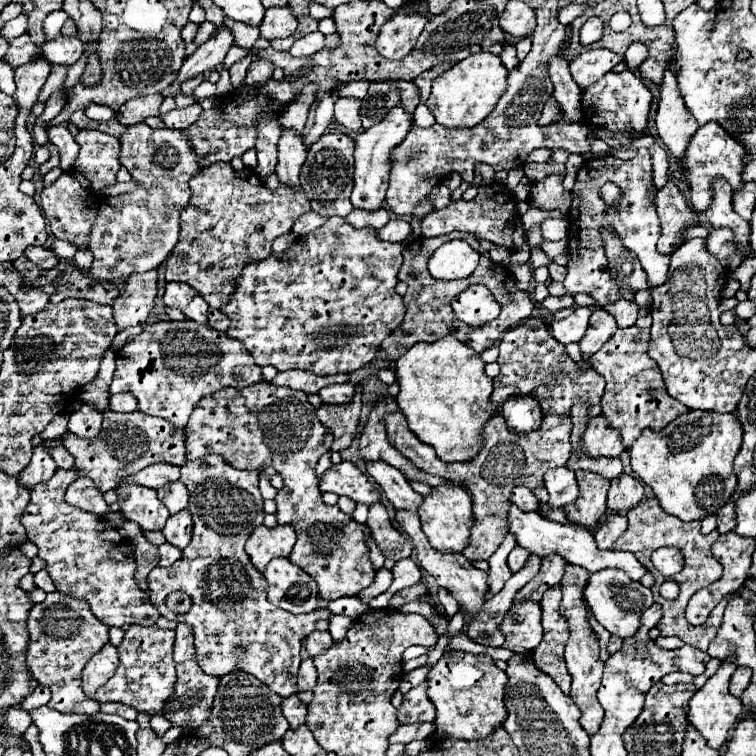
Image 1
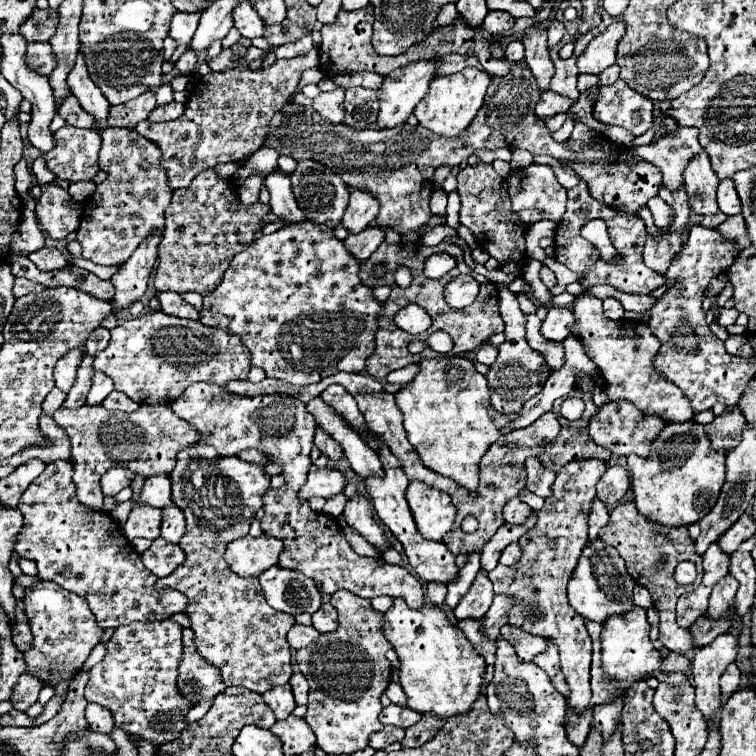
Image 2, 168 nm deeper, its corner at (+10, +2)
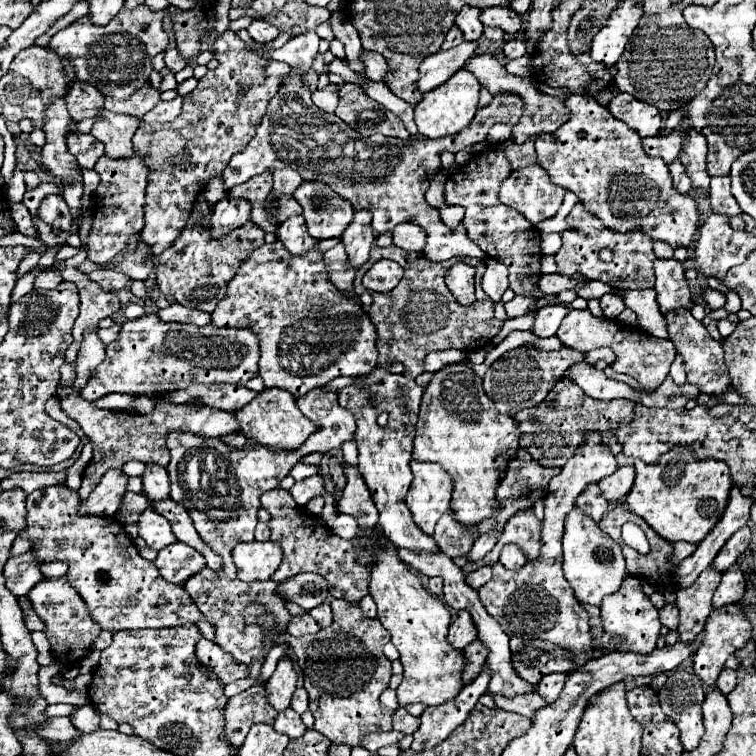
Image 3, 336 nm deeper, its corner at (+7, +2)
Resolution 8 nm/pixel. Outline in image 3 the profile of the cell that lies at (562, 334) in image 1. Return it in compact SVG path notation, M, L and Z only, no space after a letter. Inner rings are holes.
M547 305L547 307L541 307L537 311L537 319L535 319L535 325L531 327L531 331L539 337L553 337L557 335L557 329L563 321L563 317L567 315L569 307L565 305Z

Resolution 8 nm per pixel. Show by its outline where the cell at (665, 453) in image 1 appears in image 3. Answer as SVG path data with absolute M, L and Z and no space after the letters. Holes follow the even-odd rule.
M675 445L663 457L669 457L667 463L643 463L635 461L635 483L627 495L627 503L633 513L643 517L649 527L659 533L663 539L691 541L701 543L711 527L721 519L723 509L731 491L729 467L723 461L715 459L695 459L695 453L687 445Z

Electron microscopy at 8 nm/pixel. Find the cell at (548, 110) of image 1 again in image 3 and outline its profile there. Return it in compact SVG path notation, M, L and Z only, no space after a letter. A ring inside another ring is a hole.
M569 95L565 99L565 107L569 109L571 117L559 128L559 132L553 133L555 138L552 138L552 133L541 134L534 144L537 163L543 165L543 169L559 171L549 173L551 181L563 189L571 189L573 193L577 193L585 209L593 215L599 215L605 227L611 227L613 231L623 233L639 229L645 231L651 239L661 239L671 247L691 247L695 229L699 227L697 203L691 195L681 195L673 189L669 167L663 163L663 159L647 157L641 149L641 137L635 131L631 131L625 123L615 119L607 111L607 107L599 105L591 95Z

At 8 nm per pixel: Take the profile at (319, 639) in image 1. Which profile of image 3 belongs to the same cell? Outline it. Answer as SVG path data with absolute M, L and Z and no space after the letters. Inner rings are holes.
M303 615L303 617L293 617L289 627L287 627L287 633L293 635L293 637L303 637L303 635L311 635L311 633L317 633L319 631L319 625L315 623L315 619L311 619L311 615Z

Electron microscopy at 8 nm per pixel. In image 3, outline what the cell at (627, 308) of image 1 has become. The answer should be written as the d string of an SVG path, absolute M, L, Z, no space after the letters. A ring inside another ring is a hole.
M603 295L601 299L601 309L603 309L603 315L609 317L609 319L615 319L623 309L625 309L625 301L619 297L619 295Z

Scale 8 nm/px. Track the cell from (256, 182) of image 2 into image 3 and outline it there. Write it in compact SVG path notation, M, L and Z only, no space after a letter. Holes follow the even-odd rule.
M227 195L215 205L213 211L215 211L213 219L211 219L213 235L221 237L221 235L225 235L249 221L251 203L247 199L237 199L237 197Z

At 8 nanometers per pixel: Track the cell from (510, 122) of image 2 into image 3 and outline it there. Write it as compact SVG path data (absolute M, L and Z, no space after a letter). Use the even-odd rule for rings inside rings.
M291 71L289 77L283 81L279 95L275 95L269 101L267 115L257 127L255 137L241 153L231 157L227 169L223 171L225 189L229 191L231 187L245 183L247 179L263 171L291 167L299 171L303 179L315 179L331 185L337 195L351 201L353 209L371 209L373 229L377 233L393 231L403 221L417 223L427 233L429 241L427 259L445 261L457 255L467 255L483 261L485 259L483 251L479 251L479 247L475 247L467 239L465 227L459 225L459 231L449 231L449 227L441 221L439 211L425 201L425 191L431 179L441 171L443 151L455 153L461 149L469 149L477 143L483 143L487 139L489 129L495 123L517 125L521 113L523 113L523 99L515 93L503 93L495 95L489 105L481 107L475 113L475 119L469 123L469 127L453 135L455 139L443 137L433 141L427 137L411 137L403 141L379 133L363 137L361 133L349 129L347 123L343 123L337 115L319 111L311 101L309 89L303 85L299 75Z

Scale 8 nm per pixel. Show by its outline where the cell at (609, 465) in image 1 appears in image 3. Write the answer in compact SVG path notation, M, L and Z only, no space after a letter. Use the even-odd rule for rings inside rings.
M559 379L547 399L555 399L553 407L545 407L543 403L535 405L533 409L523 409L515 413L515 421L521 429L521 447L525 447L533 461L537 461L543 467L563 467L567 459L585 443L585 435L588 431L597 431L602 436L615 429L615 425L631 421L633 417L633 403L627 399L615 399L609 403L595 401L587 397L573 381Z

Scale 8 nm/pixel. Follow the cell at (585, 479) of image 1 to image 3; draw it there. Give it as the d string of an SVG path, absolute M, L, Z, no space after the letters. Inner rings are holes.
M589 433L587 441L575 451L575 455L561 467L561 473L551 479L547 497L545 497L545 519L541 521L541 553L539 559L527 561L525 567L517 571L505 569L501 563L493 565L493 577L479 587L481 603L487 613L499 621L503 631L509 637L523 639L543 639L567 647L571 651L571 659L575 659L575 669L583 669L593 659L591 633L589 633L589 615L583 605L575 599L567 579L563 577L561 561L561 539L563 525L569 511L575 507L575 499L583 493L583 489L599 479L611 475L617 469L617 461L613 453L603 445L597 433Z

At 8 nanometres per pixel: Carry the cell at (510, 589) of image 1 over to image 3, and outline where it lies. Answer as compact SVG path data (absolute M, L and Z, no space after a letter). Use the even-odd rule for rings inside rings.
M483 663L481 673L461 689L457 699L453 703L445 703L439 707L427 707L421 715L421 725L413 733L413 745L415 751L433 749L439 745L447 735L451 735L473 711L479 697L487 691L491 679L491 671L487 669L487 663Z

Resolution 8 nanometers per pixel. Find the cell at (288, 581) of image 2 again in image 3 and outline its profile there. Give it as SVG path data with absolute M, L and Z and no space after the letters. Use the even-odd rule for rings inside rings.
M299 573L293 579L287 579L277 585L277 593L285 601L293 601L303 609L313 609L325 603L329 589L321 575L317 573Z

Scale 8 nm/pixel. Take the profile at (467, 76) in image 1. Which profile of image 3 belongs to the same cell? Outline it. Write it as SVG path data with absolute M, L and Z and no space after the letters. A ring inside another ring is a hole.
M459 69L443 85L425 93L423 99L415 107L415 123L417 123L419 135L429 137L429 139L439 139L439 137L447 137L465 129L475 117L475 111L479 105L479 91L481 91L479 79L465 69Z

